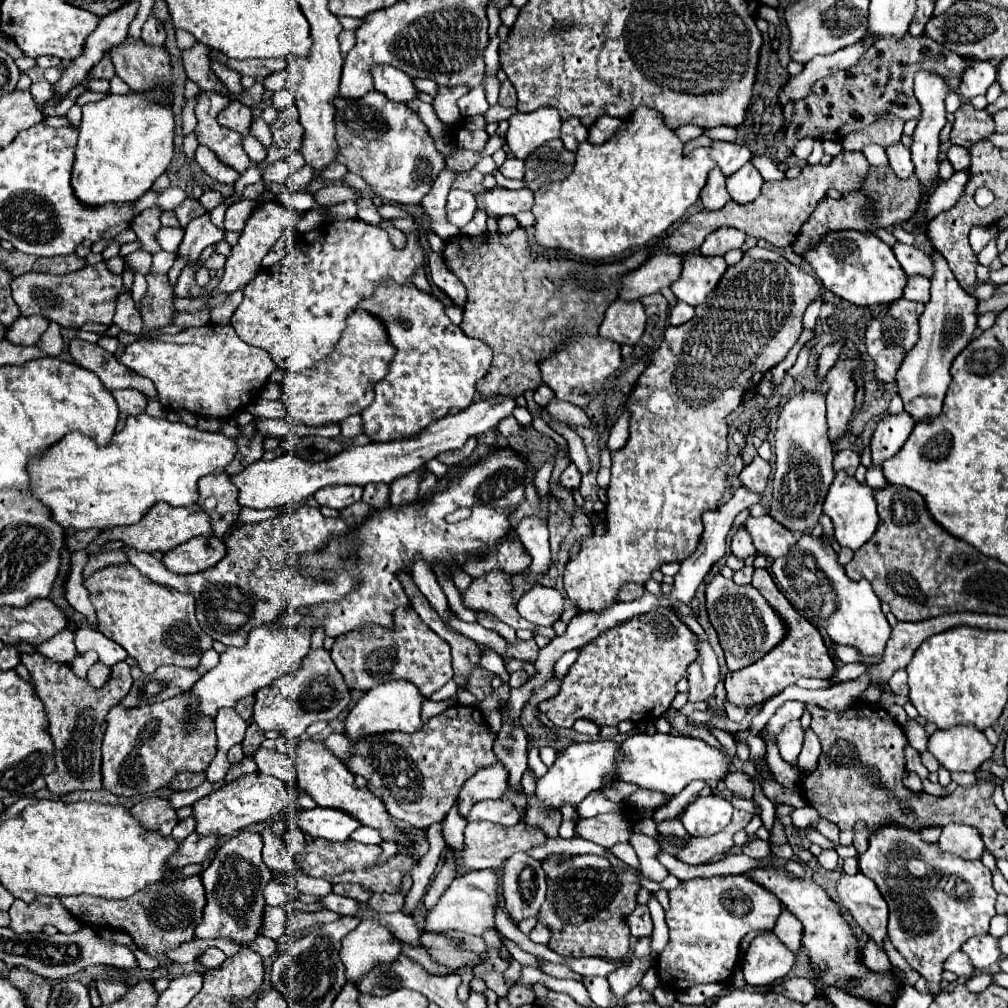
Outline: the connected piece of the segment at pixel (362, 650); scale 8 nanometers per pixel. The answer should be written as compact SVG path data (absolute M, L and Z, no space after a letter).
M411 606L397 608L397 612L393 614L393 628L365 624L359 630L337 636L331 648L331 656L347 686L361 692L367 692L389 680L407 680L413 682L425 698L429 698L453 678L449 644L439 638Z

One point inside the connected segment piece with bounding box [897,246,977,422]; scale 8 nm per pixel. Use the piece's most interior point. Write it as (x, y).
(950, 318)

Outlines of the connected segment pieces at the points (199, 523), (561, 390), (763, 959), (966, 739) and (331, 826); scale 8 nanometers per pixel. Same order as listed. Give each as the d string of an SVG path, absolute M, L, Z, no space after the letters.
M157 504L155 508L151 508L151 512L147 512L147 516L143 516L143 520L135 526L123 526L123 528L111 528L111 530L103 530L103 536L97 536L97 540L93 540L93 544L89 544L89 552L97 554L99 548L109 542L109 540L123 540L125 546L137 548L141 552L167 552L173 550L175 546L195 538L195 536L213 536L213 528L211 528L211 518L209 514L199 508L199 504L195 506L169 506L169 504Z
M571 336L563 350L557 350L555 356L539 362L543 382L555 392L559 400L567 400L575 406L587 406L599 392L605 388L609 376L621 366L621 350L615 342L603 340L601 336Z
M763 934L753 938L743 956L743 974L751 986L769 986L785 978L795 964L795 956L789 948L775 936Z
M971 726L937 730L929 736L927 748L949 772L977 772L981 762L991 758L993 752L985 734Z
M321 806L313 810L301 810L291 824L297 824L303 832L307 832L313 838L325 838L331 842L345 842L349 840L351 832L363 826L357 818L353 818L347 812Z

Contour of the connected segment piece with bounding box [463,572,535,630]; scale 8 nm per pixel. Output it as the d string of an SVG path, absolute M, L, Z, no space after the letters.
M489 572L473 580L469 586L469 596L463 596L463 604L465 608L475 610L475 612L481 612L481 610L489 612L515 630L535 628L535 624L521 618L519 612L515 610L511 576L505 572Z

